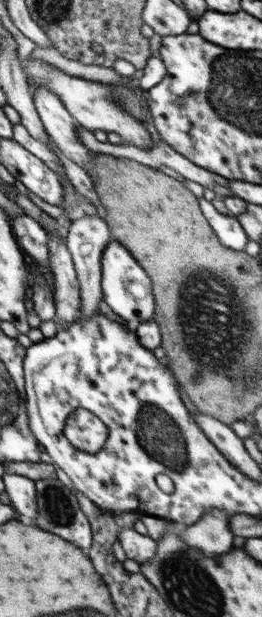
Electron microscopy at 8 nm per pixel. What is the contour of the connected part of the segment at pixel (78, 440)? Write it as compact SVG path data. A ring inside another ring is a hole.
M77 409L66 420L65 437L82 453L93 455L107 441L108 429L96 415L86 409Z

